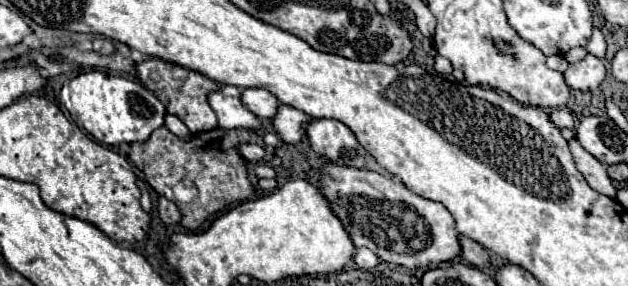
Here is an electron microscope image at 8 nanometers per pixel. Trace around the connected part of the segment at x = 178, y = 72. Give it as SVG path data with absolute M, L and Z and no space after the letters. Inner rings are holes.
M151 57L149 61L137 63L137 77L141 79L141 83L149 91L157 93L157 97L165 105L165 109L169 113L177 115L189 127L191 133L201 133L205 129L215 129L217 127L217 117L207 103L207 93L211 93L213 89L219 89L221 87L219 83L207 79L205 75L201 75L197 71L189 71L185 67L179 67L175 63L155 59L155 57Z

